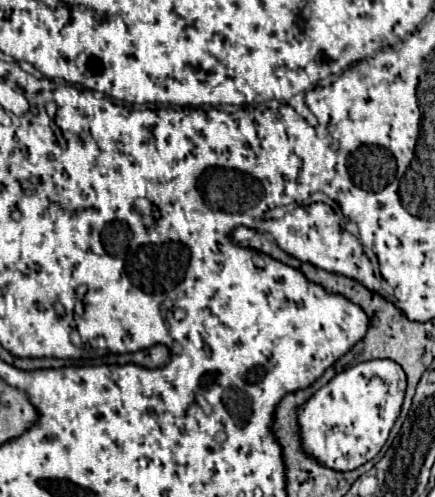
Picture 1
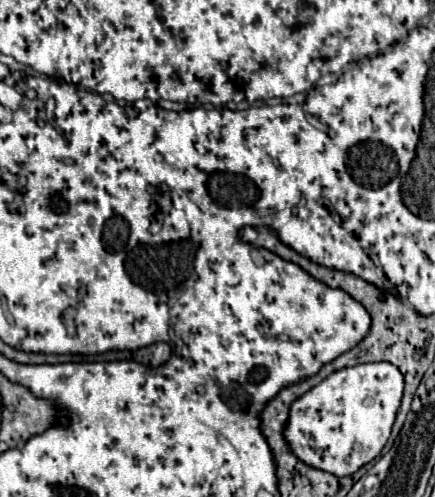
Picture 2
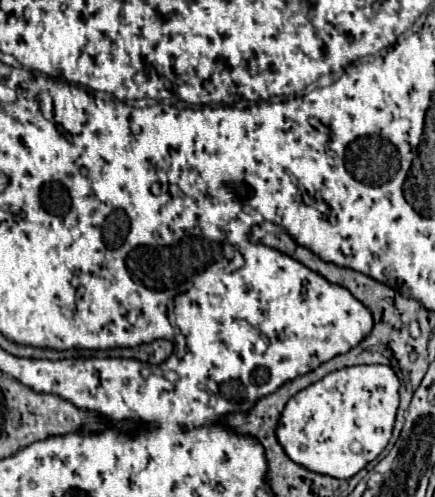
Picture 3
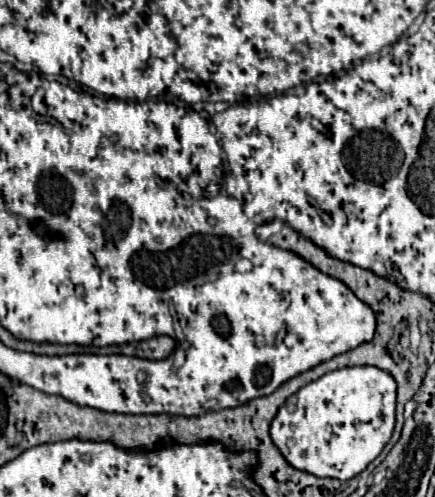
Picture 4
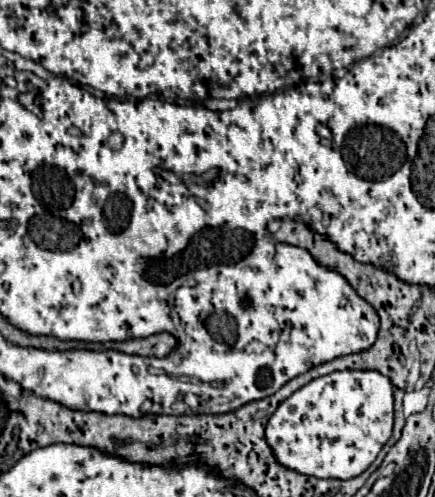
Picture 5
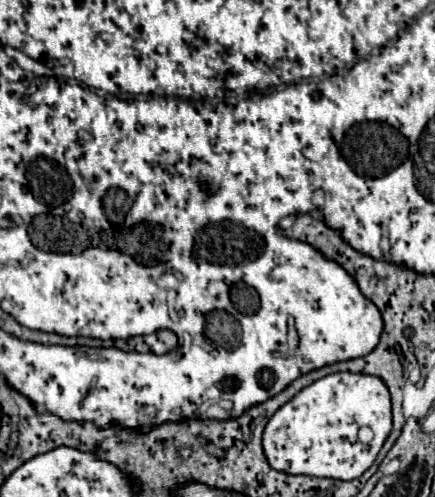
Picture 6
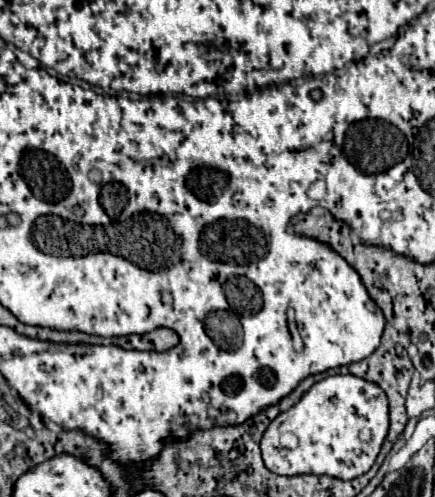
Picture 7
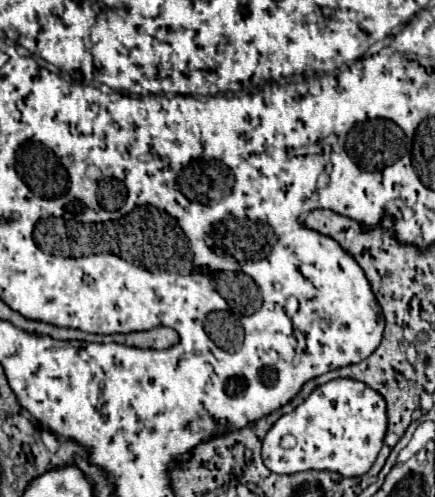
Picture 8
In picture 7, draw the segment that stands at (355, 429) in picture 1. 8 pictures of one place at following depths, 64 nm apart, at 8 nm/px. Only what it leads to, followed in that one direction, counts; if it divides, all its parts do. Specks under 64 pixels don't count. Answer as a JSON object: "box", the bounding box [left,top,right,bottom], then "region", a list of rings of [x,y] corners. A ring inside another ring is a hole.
{"box":[262,374,388,480],"region":[[[352,374],[328,376],[314,384],[292,408],[280,412],[270,422],[262,436],[262,458],[266,468],[276,474],[324,474],[340,480],[354,480],[372,468],[388,434],[388,426],[388,398],[378,384]],[[360,428],[372,430],[368,442],[360,440]],[[284,432],[298,438],[294,450],[278,448],[278,440]]]}

